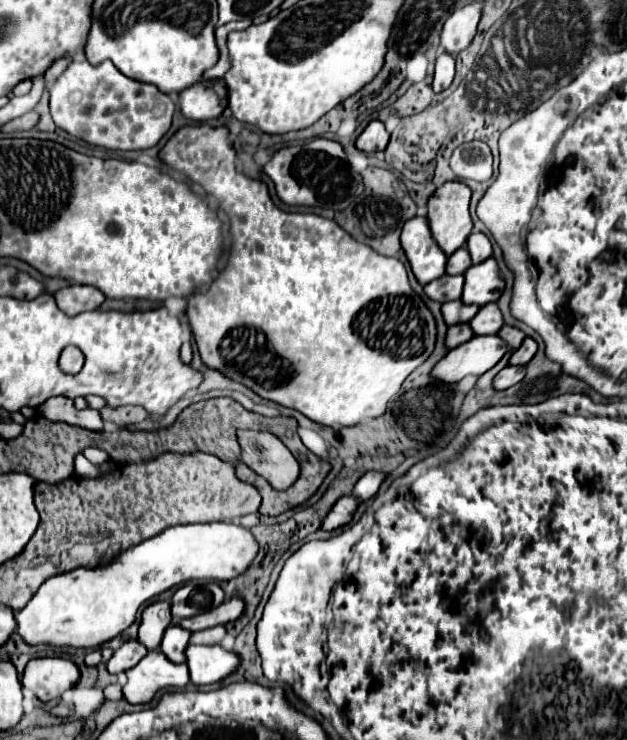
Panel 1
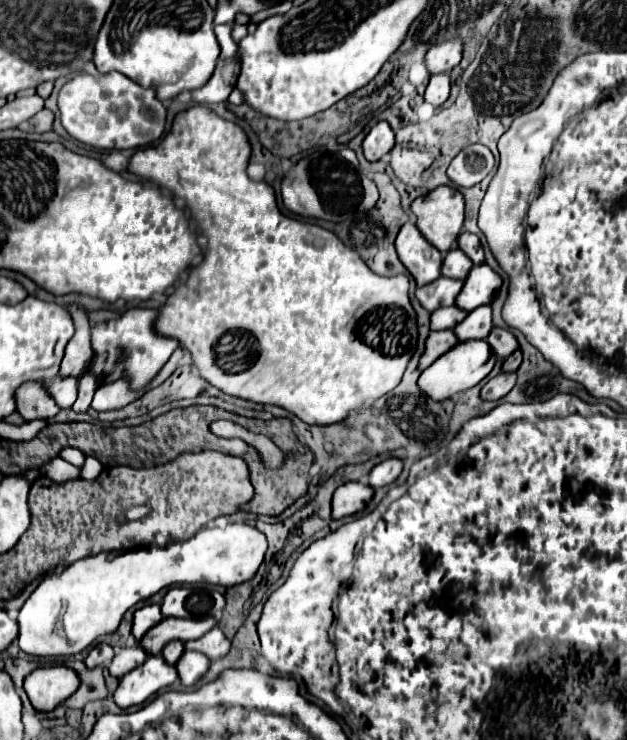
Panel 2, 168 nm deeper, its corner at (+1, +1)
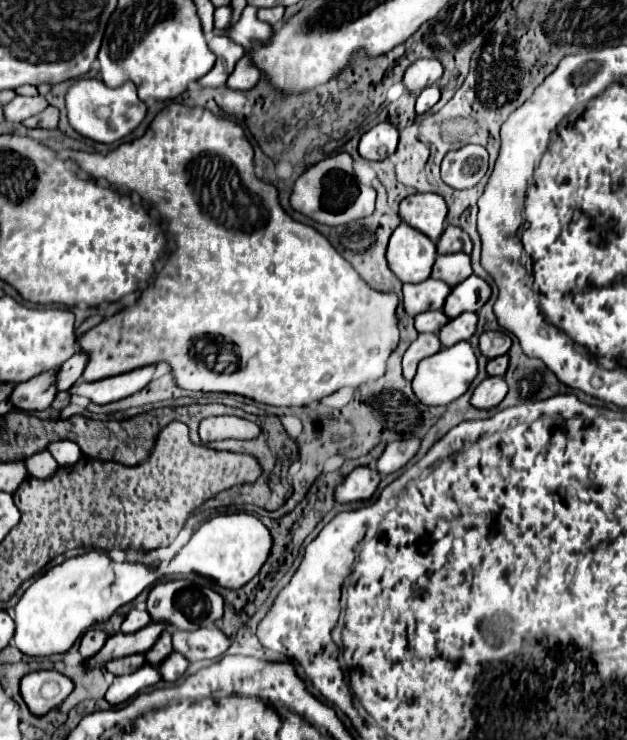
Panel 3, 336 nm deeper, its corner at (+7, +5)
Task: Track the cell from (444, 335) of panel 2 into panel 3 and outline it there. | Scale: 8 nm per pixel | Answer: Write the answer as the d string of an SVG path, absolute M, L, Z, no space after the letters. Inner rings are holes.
M420 334L410 348L406 350L404 358L402 358L402 370L404 370L404 378L412 380L416 374L416 366L420 360L436 354L440 350L440 340L436 334Z

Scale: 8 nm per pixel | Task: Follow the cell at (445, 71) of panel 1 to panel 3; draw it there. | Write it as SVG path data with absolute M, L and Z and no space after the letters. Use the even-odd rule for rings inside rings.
M428 86L428 88L424 88L424 92L420 92L418 98L416 98L416 114L428 112L438 100L440 100L440 90L438 90L438 86Z

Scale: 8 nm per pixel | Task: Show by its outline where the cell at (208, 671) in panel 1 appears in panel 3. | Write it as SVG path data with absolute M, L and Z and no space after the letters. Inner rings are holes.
M170 652L170 656L164 658L162 664L158 664L158 672L160 672L162 680L176 682L184 674L186 666L188 666L188 662L184 656L180 656L180 652Z

